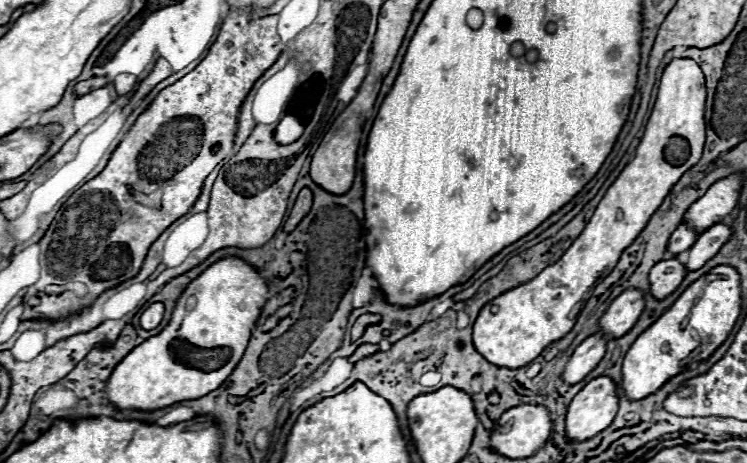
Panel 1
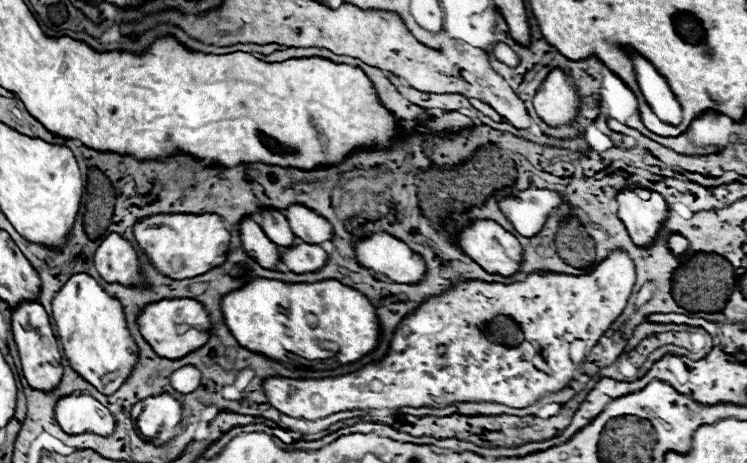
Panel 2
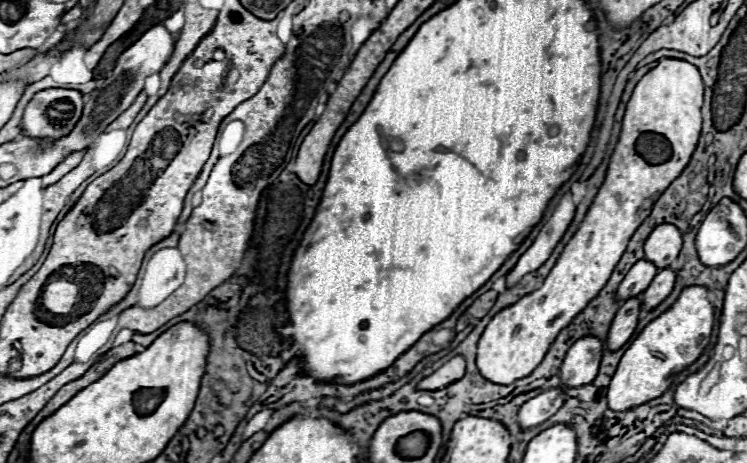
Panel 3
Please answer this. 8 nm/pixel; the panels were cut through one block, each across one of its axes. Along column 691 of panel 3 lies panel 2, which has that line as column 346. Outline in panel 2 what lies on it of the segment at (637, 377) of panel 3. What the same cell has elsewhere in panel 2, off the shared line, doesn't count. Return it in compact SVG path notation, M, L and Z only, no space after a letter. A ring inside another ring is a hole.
M256 278L222 300L222 314L240 346L274 362L290 362L290 356L304 360L338 356L338 362L350 364L374 352L380 342L380 322L370 300L336 280L284 284ZM322 342L332 342L338 348L324 350Z

